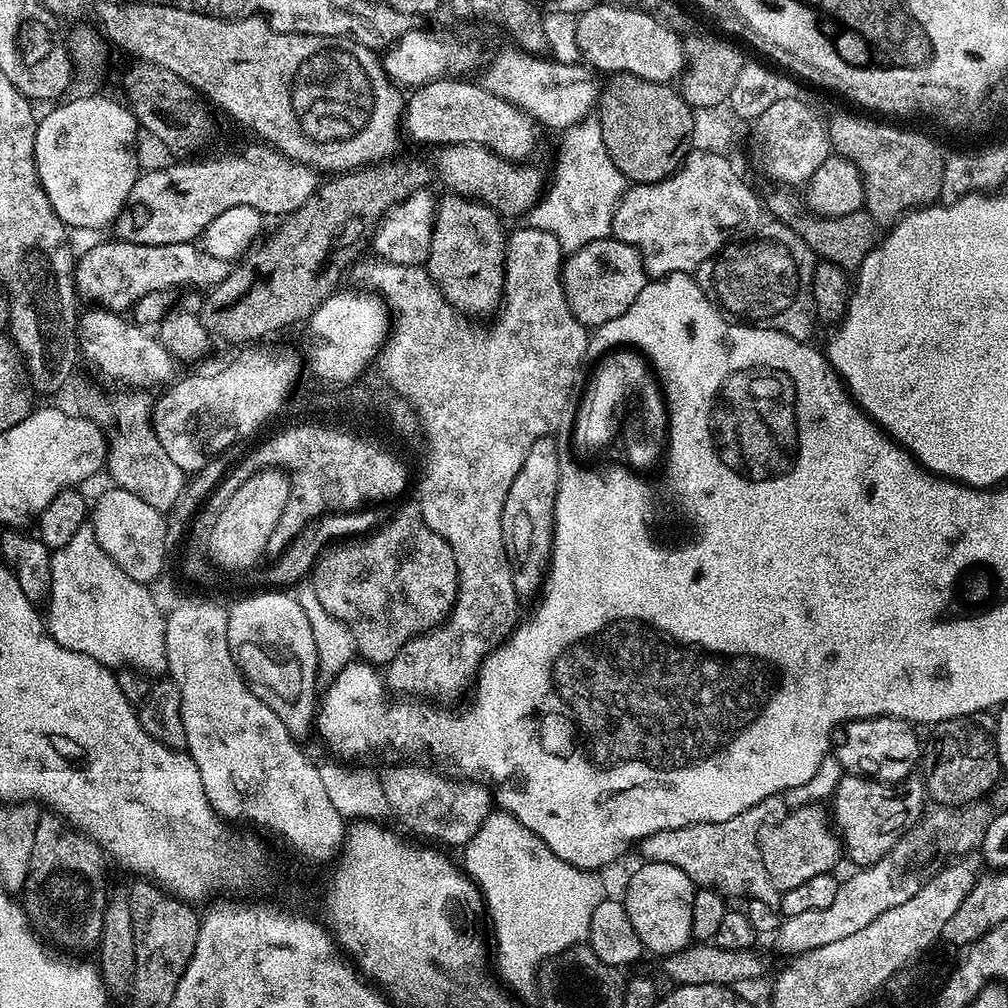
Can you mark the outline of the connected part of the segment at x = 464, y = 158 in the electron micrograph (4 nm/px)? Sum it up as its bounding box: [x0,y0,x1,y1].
[434,144,546,218]

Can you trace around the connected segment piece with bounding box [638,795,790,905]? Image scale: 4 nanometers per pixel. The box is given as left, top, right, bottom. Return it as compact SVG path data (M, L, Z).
M783 795L762 798L754 806L726 822L713 824L691 824L678 830L662 830L658 834L641 840L638 851L645 861L657 860L663 864L673 864L682 870L692 883L707 886L721 893L737 892L738 895L779 905L780 893L770 882L766 866L762 866L762 854L758 833L767 824L777 824L786 818L790 811Z

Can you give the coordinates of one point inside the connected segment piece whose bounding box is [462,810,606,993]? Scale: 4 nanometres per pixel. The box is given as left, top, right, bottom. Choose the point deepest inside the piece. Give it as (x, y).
(540, 906)

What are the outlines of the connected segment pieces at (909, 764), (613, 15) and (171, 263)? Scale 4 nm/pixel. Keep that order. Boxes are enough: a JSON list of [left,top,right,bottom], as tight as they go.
[[834,716,920,784],[574,2,686,84],[74,238,233,313]]

